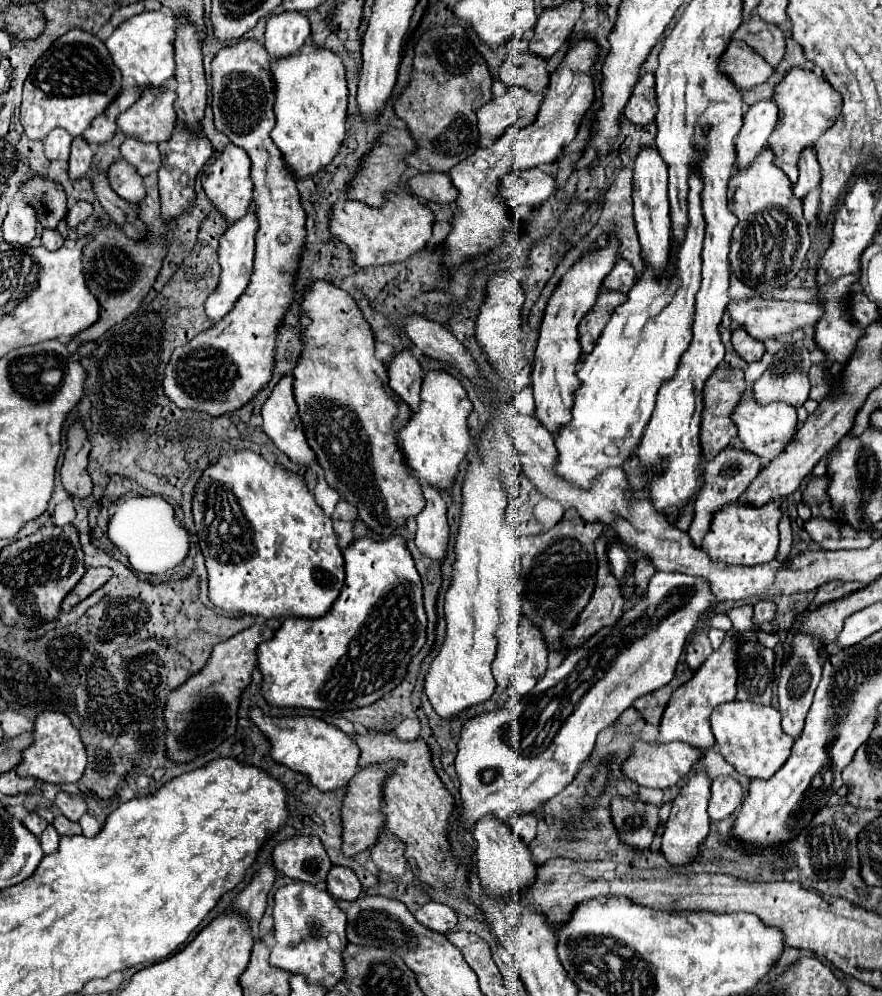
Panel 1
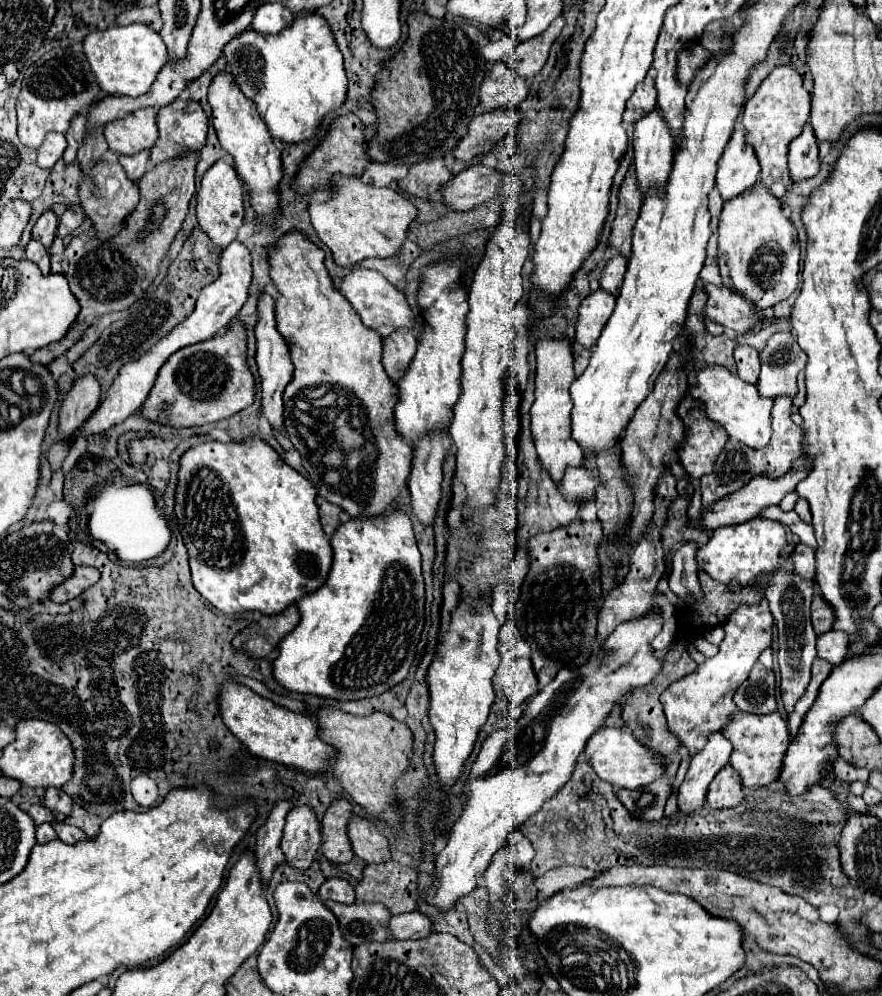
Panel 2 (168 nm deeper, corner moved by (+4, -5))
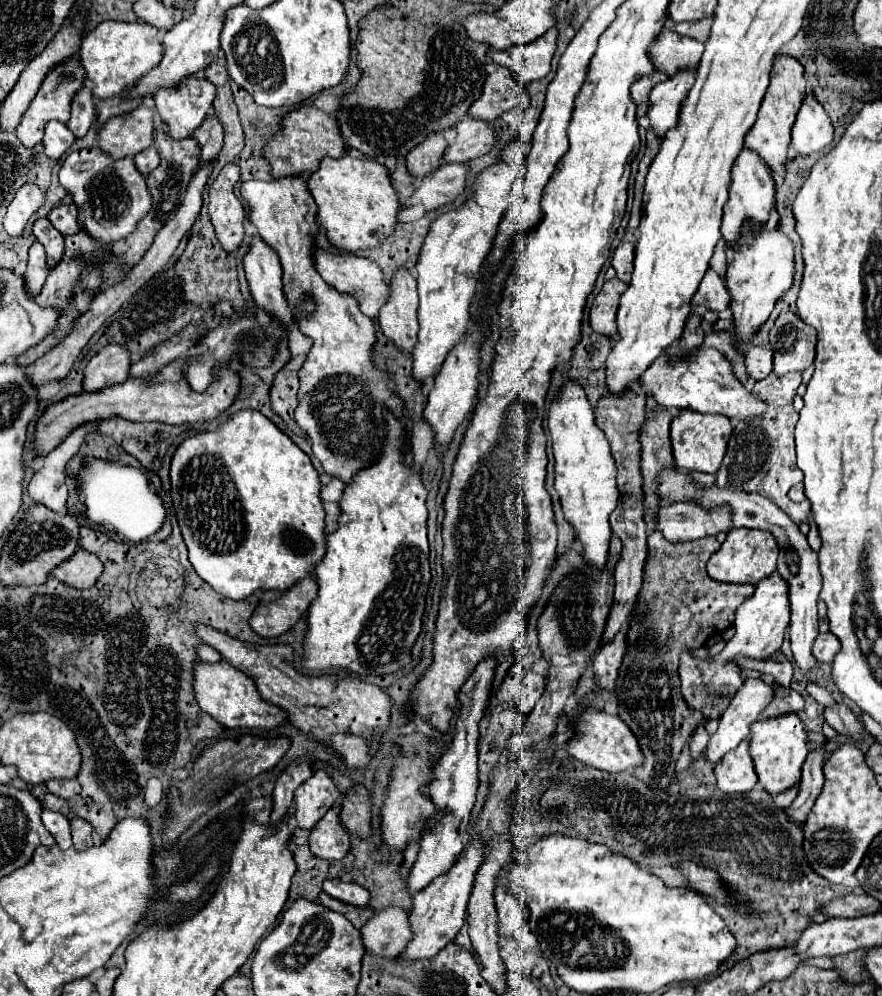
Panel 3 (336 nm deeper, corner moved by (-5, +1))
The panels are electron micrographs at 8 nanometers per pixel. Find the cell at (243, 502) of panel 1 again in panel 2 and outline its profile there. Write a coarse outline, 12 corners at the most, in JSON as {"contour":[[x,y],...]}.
{"contour":[[259,439],[181,457],[195,589],[279,615],[329,575],[315,487]]}

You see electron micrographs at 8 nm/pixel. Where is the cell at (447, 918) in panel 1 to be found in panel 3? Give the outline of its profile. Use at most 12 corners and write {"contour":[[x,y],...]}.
{"contour":[[376,911],[360,933],[366,953],[392,959],[412,939],[408,913]]}

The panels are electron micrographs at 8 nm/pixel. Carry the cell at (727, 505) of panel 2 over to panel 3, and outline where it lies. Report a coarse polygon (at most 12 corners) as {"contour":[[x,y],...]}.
{"contour":[[664,505],[656,531],[670,543],[728,533],[732,513]]}

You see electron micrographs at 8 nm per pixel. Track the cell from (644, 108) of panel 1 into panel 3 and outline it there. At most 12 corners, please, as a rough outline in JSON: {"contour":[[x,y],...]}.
{"contour":[[652,71],[632,85],[636,117],[648,111],[648,93],[656,83],[668,79],[660,71]]}

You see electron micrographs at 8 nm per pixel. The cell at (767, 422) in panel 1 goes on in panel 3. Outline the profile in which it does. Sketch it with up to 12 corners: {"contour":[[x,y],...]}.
{"contour":[[704,345],[664,353],[638,385],[666,409],[740,421],[766,405]]}

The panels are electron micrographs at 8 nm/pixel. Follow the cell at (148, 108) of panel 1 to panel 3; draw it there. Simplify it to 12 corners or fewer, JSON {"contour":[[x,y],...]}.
{"contour":[[140,105],[98,129],[112,159],[134,157],[154,143],[154,111]]}

